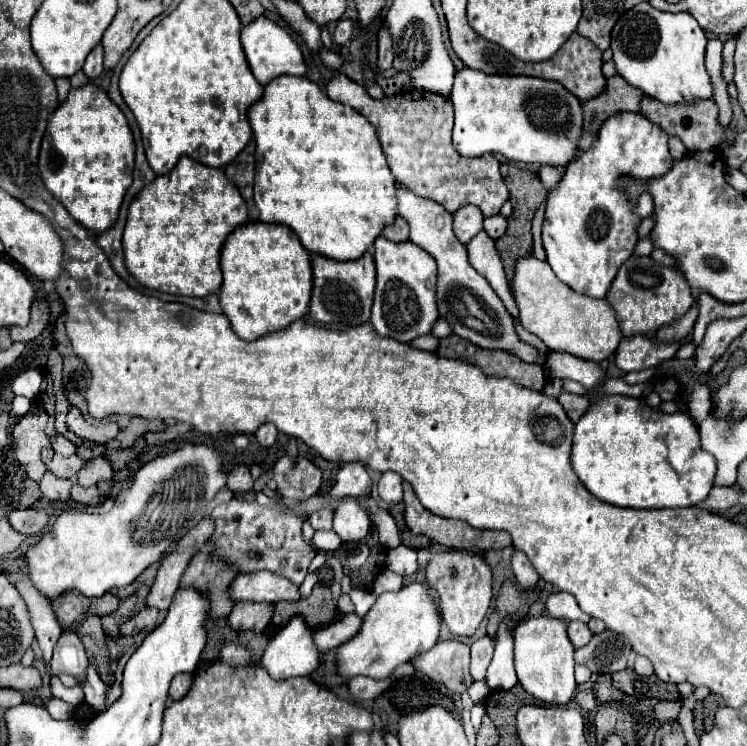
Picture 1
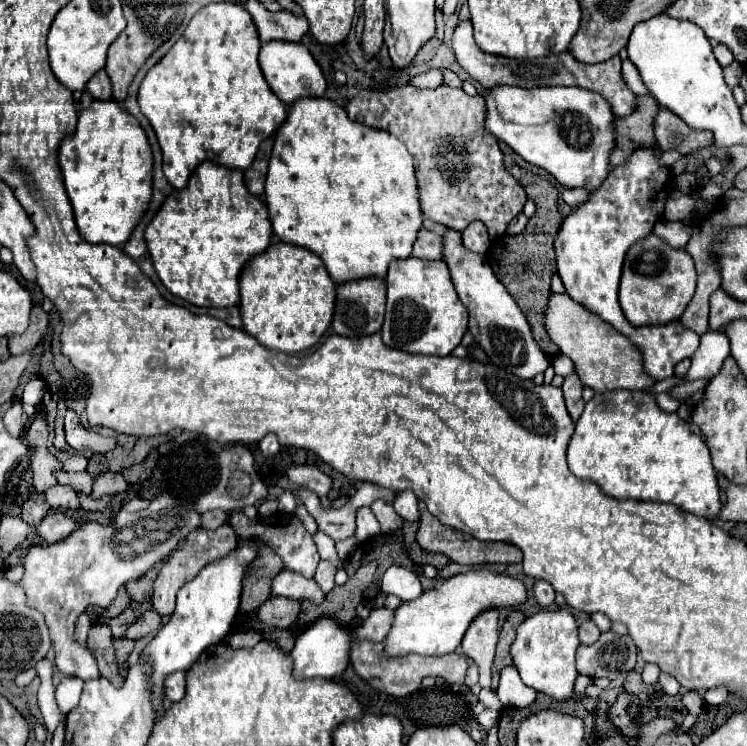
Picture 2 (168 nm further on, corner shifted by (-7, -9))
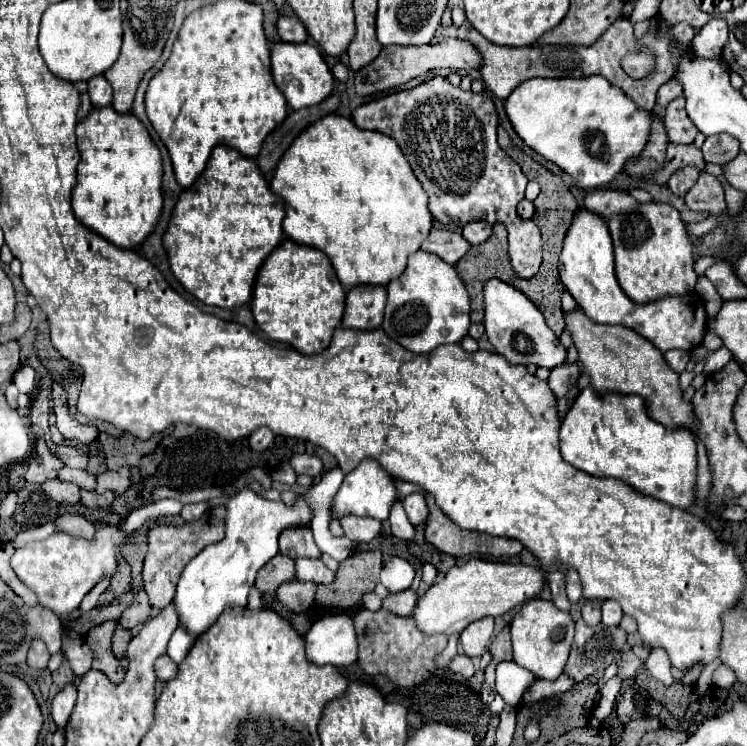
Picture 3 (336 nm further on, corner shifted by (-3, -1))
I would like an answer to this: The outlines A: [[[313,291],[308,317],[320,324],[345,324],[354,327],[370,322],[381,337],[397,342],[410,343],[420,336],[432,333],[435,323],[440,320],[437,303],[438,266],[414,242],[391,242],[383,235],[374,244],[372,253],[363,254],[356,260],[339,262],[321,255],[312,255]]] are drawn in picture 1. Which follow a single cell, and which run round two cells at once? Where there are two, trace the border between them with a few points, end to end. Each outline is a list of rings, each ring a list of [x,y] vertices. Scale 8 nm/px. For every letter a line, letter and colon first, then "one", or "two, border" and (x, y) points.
A: two, border (372, 253), (371, 258), (375, 266), (375, 287), (369, 317), (370, 321)

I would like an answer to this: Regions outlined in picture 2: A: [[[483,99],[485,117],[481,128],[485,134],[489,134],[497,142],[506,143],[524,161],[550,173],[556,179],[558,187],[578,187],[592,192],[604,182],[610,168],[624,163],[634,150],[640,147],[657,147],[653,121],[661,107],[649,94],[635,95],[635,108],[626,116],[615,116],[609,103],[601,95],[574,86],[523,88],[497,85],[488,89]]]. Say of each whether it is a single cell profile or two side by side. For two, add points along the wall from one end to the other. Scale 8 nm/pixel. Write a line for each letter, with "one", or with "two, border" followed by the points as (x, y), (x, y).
A: two, border (615, 116), (612, 119), (613, 146), (608, 156), (608, 165), (610, 167)

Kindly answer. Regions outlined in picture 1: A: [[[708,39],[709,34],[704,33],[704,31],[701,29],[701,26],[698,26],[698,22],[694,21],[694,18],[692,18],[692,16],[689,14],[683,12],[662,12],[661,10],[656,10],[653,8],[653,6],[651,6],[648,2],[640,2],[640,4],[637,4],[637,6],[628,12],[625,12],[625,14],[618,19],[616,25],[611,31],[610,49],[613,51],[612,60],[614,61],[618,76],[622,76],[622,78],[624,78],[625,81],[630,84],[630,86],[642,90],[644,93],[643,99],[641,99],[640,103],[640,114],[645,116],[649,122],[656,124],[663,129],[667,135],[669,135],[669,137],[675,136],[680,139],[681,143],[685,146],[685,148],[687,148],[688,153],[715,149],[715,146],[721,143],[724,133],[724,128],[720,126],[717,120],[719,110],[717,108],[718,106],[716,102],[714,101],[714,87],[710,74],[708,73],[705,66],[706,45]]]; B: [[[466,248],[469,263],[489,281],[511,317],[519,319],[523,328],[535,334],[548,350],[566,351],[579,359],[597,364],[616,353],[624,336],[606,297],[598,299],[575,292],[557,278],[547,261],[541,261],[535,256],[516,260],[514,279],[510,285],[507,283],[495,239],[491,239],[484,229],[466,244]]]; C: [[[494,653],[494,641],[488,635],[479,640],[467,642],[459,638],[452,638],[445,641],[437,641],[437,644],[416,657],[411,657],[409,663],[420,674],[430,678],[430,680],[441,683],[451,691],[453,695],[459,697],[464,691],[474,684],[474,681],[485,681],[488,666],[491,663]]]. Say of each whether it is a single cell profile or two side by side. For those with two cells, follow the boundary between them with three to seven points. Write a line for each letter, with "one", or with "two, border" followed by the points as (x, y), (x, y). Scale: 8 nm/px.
A: two, border (644, 95), (649, 95), (654, 99), (669, 104), (682, 104), (696, 99), (713, 99)
B: two, border (510, 285), (514, 302), (519, 319)
C: two, border (470, 644), (468, 669), (470, 676), (474, 680)

